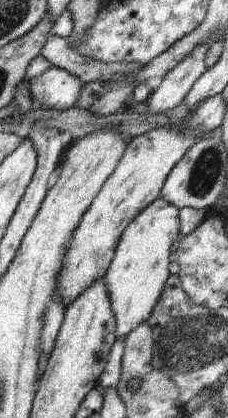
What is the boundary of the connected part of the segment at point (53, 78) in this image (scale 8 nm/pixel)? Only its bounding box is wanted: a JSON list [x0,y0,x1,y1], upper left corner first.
[29,66,83,111]

